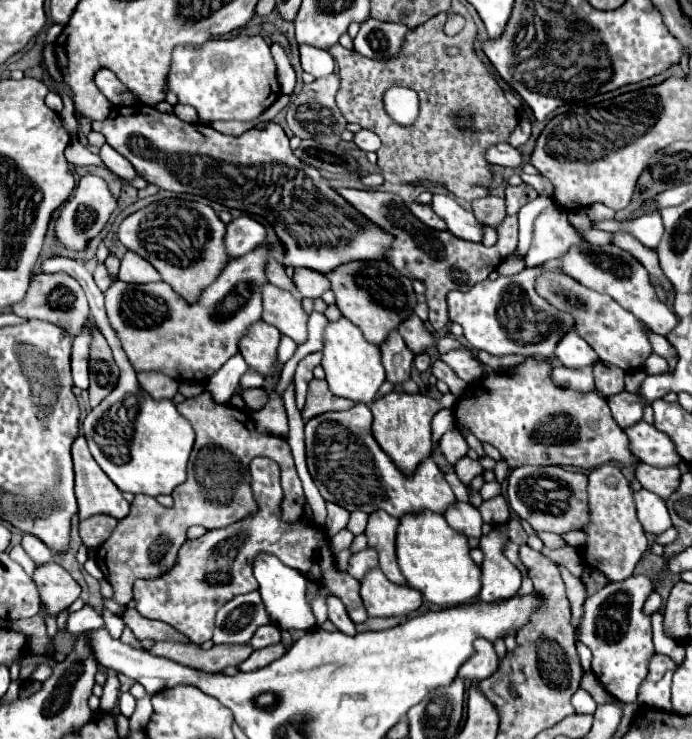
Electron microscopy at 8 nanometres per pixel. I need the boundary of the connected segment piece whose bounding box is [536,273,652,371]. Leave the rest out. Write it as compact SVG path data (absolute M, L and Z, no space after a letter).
M544 273L536 285L536 291L552 305L556 305L556 309L564 309L576 317L576 331L592 345L600 361L622 367L624 371L644 367L644 361L652 351L646 333L640 321L632 313L622 309L612 297L596 293L562 273Z

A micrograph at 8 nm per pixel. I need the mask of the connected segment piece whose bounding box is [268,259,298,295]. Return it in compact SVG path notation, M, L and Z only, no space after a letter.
M276 259L268 261L268 281L280 289L286 289L286 291L292 291L294 295L298 295L294 281L286 275L286 267L280 265Z

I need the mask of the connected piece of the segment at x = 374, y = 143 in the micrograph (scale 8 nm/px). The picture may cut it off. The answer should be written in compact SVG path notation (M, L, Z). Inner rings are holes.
M362 129L360 133L356 133L354 135L354 143L362 149L362 151L378 151L380 149L380 139L378 139L378 135L376 133L372 133L372 131L366 131L366 129Z

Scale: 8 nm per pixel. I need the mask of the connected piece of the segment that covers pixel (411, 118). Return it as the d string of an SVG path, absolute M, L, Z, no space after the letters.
M390 87L384 93L384 109L398 125L412 125L420 113L420 101L416 91L406 87Z

